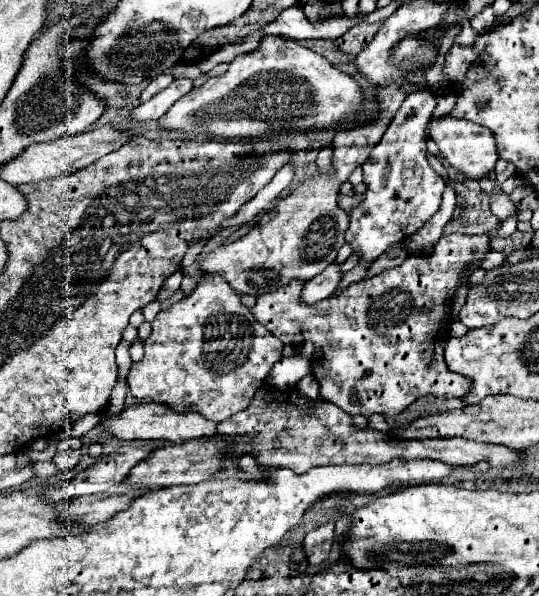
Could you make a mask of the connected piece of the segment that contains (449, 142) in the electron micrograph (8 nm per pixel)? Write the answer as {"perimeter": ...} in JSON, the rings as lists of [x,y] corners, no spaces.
{"perimeter":[[[451,115],[431,119],[427,135],[429,135],[429,139],[433,139],[439,145],[441,157],[445,157],[459,171],[463,171],[469,179],[479,181],[483,175],[487,175],[495,167],[495,161],[499,159],[497,149],[495,149],[495,137],[491,137],[491,131],[483,129],[481,125],[475,125],[471,121],[455,119]]]}

